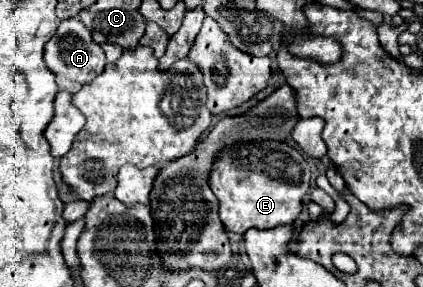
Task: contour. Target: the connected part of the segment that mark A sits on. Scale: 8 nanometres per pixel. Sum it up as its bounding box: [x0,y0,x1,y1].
[44,21,106,85]

